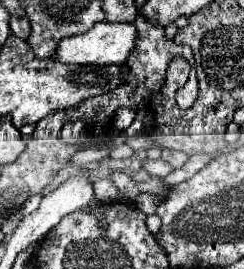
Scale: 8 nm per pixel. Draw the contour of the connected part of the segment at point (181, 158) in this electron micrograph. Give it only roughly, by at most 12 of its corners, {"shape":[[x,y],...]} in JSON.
{"shape":[[162,149],[162,159],[178,169],[188,155],[174,149]]}

